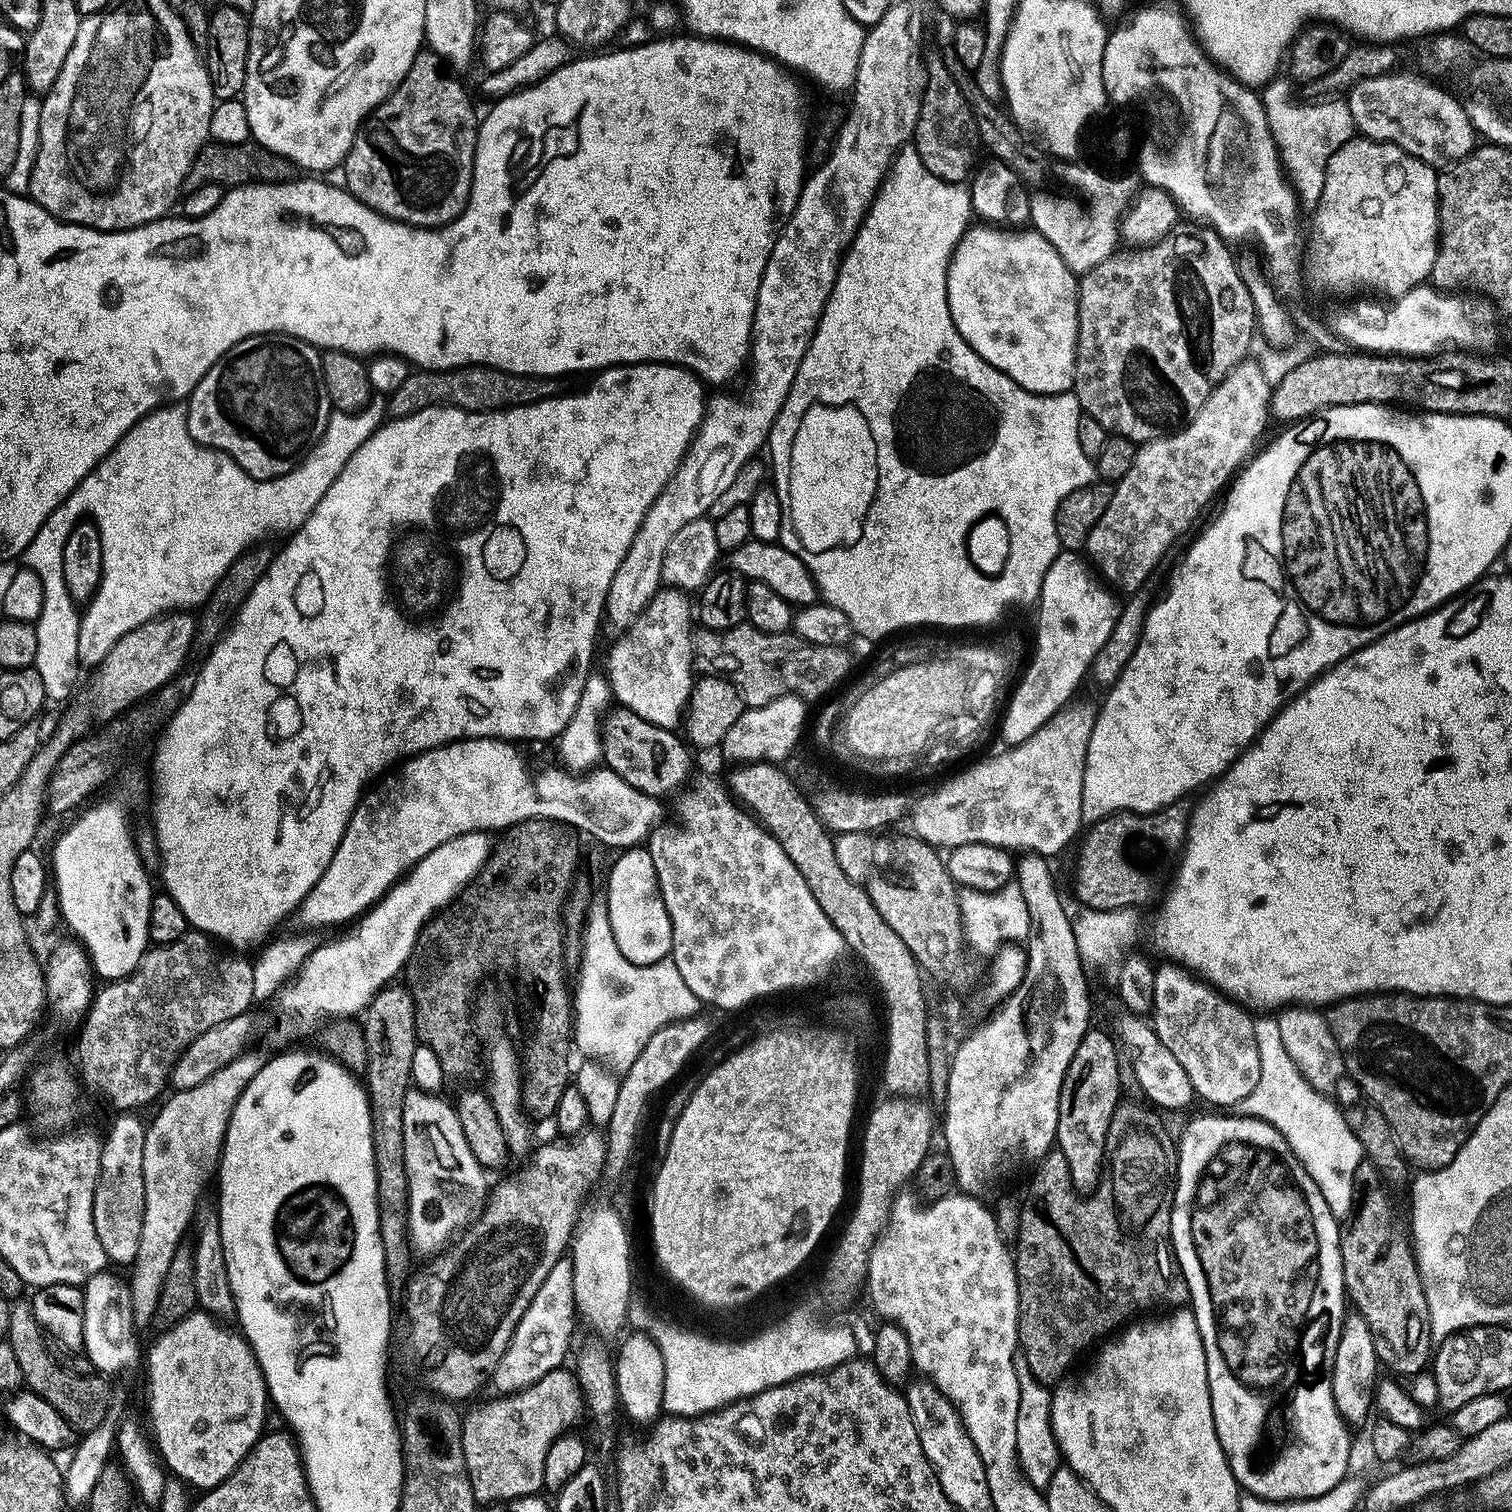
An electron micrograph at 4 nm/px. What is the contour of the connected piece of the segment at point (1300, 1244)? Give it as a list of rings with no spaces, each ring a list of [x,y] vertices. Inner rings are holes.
[[[1233,1114],[1233,1116],[1196,1116],[1185,1126],[1184,1137],[1181,1140],[1179,1137],[1178,1140],[1178,1155],[1176,1158],[1176,1193],[1174,1194],[1174,1202],[1172,1203],[1172,1250],[1175,1263],[1178,1265],[1178,1271],[1183,1274],[1184,1281],[1188,1287],[1190,1310],[1196,1315],[1198,1330],[1204,1343],[1208,1389],[1210,1390],[1210,1402],[1212,1403],[1212,1413],[1214,1414],[1214,1426],[1218,1434],[1218,1442],[1222,1446],[1224,1457],[1228,1459],[1228,1465],[1234,1474],[1236,1483],[1240,1485],[1245,1493],[1261,1496],[1267,1500],[1305,1500],[1306,1498],[1314,1498],[1315,1496],[1321,1496],[1330,1490],[1334,1490],[1334,1486],[1338,1486],[1341,1480],[1349,1475],[1348,1459],[1352,1456],[1352,1440],[1348,1437],[1350,1428],[1344,1417],[1340,1416],[1334,1406],[1334,1394],[1330,1390],[1332,1367],[1334,1366],[1334,1350],[1338,1346],[1338,1338],[1340,1337],[1340,1331],[1344,1325],[1346,1315],[1346,1307],[1344,1308],[1344,1304],[1346,1306],[1346,1293],[1344,1290],[1344,1275],[1342,1274],[1342,1254],[1340,1253],[1341,1231],[1341,1225],[1336,1220],[1334,1214],[1330,1212],[1330,1207],[1326,1204],[1325,1199],[1322,1198],[1322,1190],[1318,1190],[1318,1182],[1314,1182],[1314,1178],[1310,1178],[1310,1174],[1302,1166],[1299,1156],[1294,1154],[1294,1150],[1286,1142],[1284,1135],[1274,1126],[1270,1126],[1270,1122],[1259,1120],[1253,1116]]]

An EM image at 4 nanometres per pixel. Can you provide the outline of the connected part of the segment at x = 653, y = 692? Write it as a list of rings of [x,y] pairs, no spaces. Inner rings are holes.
[[[665,587],[652,597],[652,603],[646,615],[639,618],[623,633],[621,640],[612,644],[608,652],[608,673],[606,679],[617,705],[628,708],[634,714],[646,718],[651,724],[676,726],[685,719],[688,701],[692,698],[692,652],[694,656],[694,640],[692,644],[692,620],[694,624],[694,604],[687,600],[683,591]]]

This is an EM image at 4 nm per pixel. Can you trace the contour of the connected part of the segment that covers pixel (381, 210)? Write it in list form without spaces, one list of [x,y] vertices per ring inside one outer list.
[[[433,51],[417,52],[406,78],[379,106],[372,109],[360,125],[343,162],[349,178],[347,189],[352,195],[379,216],[413,228],[439,230],[452,223],[464,213],[468,195],[472,192],[472,168],[477,162],[478,115],[472,109],[463,86],[454,77],[448,76],[447,71],[449,69],[442,63],[441,57]]]

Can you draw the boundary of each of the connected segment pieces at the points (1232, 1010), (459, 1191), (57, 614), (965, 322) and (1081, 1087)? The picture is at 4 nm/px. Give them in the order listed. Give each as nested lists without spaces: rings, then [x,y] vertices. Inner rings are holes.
[[[1166,962],[1155,969],[1152,1025],[1159,1041],[1174,1055],[1190,1077],[1193,1093],[1216,1106],[1236,1106],[1253,1092],[1261,1073],[1261,1055],[1258,1054],[1257,1035],[1254,1034],[1255,1019],[1251,1013],[1205,984],[1186,968],[1174,962]]]
[[[413,1086],[406,1094],[406,1106],[402,1106],[408,1183],[408,1241],[411,1251],[423,1258],[443,1252],[468,1225],[473,1224],[483,1212],[490,1191],[489,1173],[471,1153],[455,1107],[442,1097],[421,1092]]]
[[[161,406],[143,416],[112,447],[110,454],[106,454],[106,458],[90,474],[86,474],[80,485],[48,515],[24,551],[23,563],[39,576],[42,588],[48,588],[48,592],[43,592],[48,594],[43,596],[43,602],[46,603],[44,624],[56,638],[60,638],[62,632],[64,636],[70,634],[68,640],[72,644],[80,644],[80,636],[84,635],[79,645],[81,657],[93,656],[96,661],[101,660],[120,636],[155,616],[188,610],[192,608],[191,604],[203,605],[223,578],[224,571],[242,553],[249,551],[255,540],[262,539],[267,532],[291,533],[304,523],[336,475],[344,469],[344,463],[350,455],[347,447],[335,448],[329,442],[321,442],[315,444],[299,465],[285,476],[276,476],[272,480],[254,480],[225,452],[194,442],[188,433],[185,413],[181,409],[179,412],[176,408],[168,407]],[[87,516],[96,525],[100,535],[102,564],[96,592],[87,601],[88,613],[79,628],[73,614],[76,606],[65,586],[62,550],[72,525]]]
[[[1000,226],[969,227],[964,236],[958,242],[954,250],[952,260],[948,264],[948,309],[952,315],[954,326],[958,334],[970,345],[977,354],[990,366],[997,368],[1002,374],[1006,374],[1018,386],[1022,386],[1028,392],[1036,392],[1040,396],[1057,396],[1060,392],[1069,391],[1073,387],[1076,374],[1076,335],[1078,334],[1078,280],[1074,273],[1062,262],[1062,258],[1046,238],[1035,230],[1028,232],[1003,232]]]
[[[1089,1027],[1082,1042],[1078,1042],[1078,1051],[1070,1066],[1066,1066],[1066,1078],[1062,1082],[1062,1094],[1058,1098],[1055,1147],[1066,1158],[1072,1184],[1081,1194],[1093,1192],[1100,1184],[1106,1163],[1106,1138],[1110,1122],[1114,1118],[1116,1107],[1122,1102],[1120,1060],[1116,1057],[1117,1041],[1096,1027]]]

